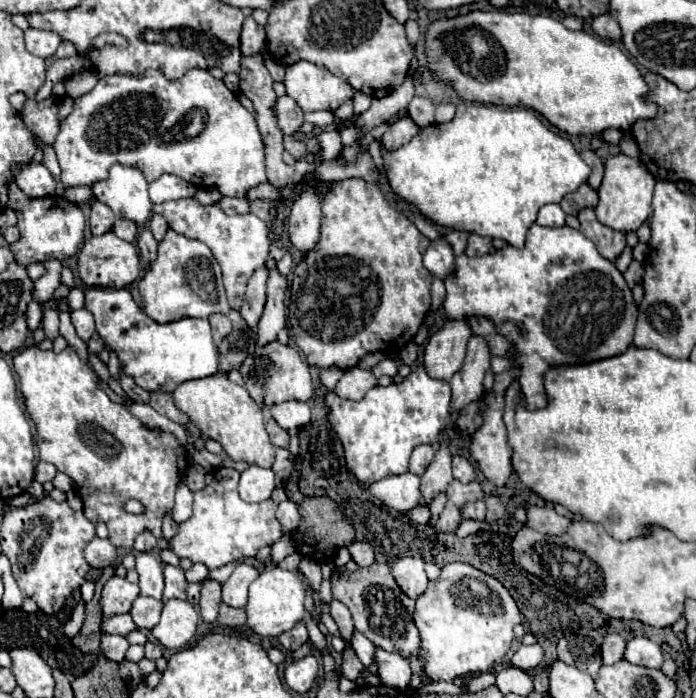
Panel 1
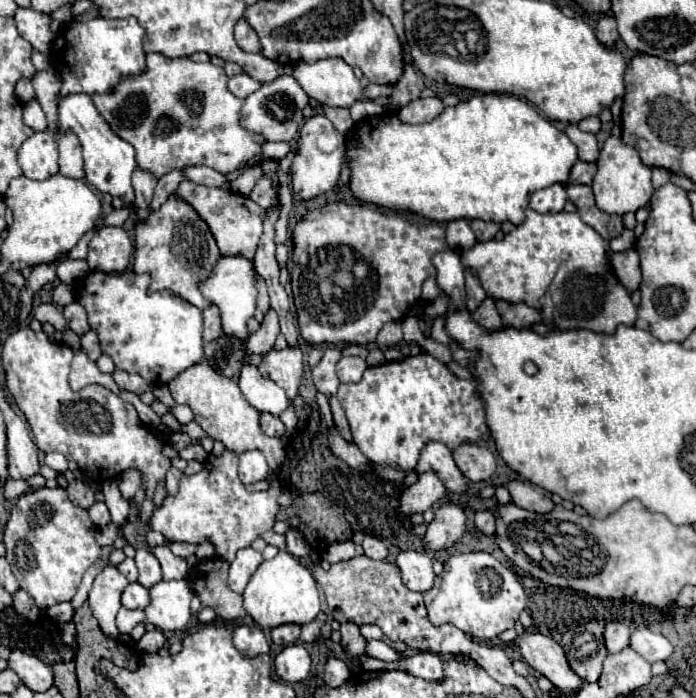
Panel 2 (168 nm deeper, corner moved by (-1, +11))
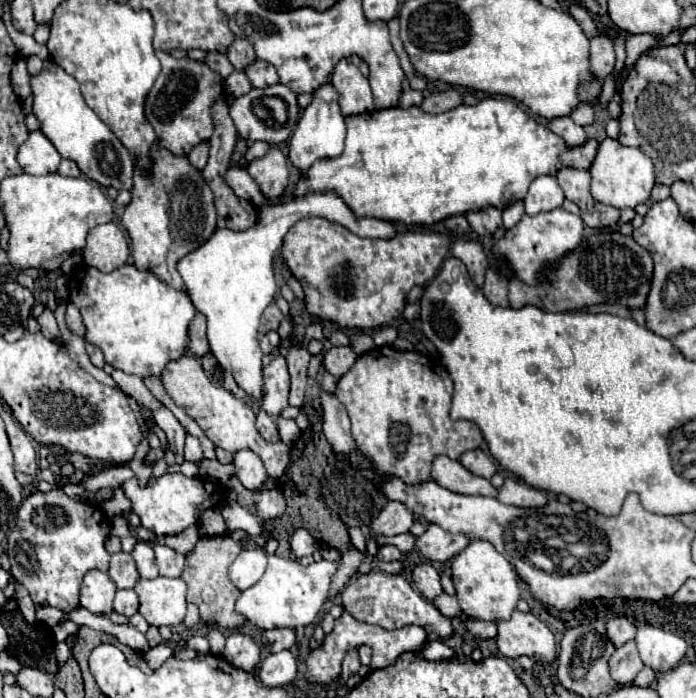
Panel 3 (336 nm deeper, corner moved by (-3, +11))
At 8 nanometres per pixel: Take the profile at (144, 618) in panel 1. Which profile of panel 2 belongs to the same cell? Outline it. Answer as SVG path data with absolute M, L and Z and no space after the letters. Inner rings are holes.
M138 582L128 584L126 590L122 592L122 606L124 608L130 608L130 610L140 608L140 610L144 610L148 604L150 604L150 590L144 588Z

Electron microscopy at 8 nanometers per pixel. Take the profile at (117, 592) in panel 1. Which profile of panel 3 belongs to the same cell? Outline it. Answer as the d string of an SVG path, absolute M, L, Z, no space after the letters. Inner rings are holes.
M90 570L80 586L80 606L86 610L100 614L112 612L112 600L116 594L116 586L106 572Z

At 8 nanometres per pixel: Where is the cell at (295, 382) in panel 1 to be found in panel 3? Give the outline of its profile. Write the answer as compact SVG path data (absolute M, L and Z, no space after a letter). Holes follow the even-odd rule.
M276 356L276 360L264 368L264 396L260 398L260 408L272 418L278 416L288 406L288 390L290 376L286 360L282 356Z

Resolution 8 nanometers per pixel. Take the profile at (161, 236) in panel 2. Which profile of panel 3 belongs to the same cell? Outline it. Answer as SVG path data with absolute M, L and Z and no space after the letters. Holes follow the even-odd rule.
M156 140L150 148L150 160L152 166L148 172L142 172L134 160L134 186L132 186L132 202L126 206L122 216L122 226L126 228L130 242L132 242L132 258L134 266L140 270L148 270L156 274L160 280L164 280L168 286L176 290L184 290L184 282L180 274L176 272L176 262L186 256L188 252L196 250L200 244L204 244L216 230L216 208L214 208L214 194L206 180L202 178L202 170L192 168L188 154L176 156L170 150L162 148Z

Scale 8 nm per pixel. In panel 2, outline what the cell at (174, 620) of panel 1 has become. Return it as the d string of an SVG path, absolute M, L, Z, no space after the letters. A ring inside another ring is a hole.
M170 580L170 582L158 582L150 588L152 602L144 610L146 622L154 624L162 632L182 630L192 612L190 612L190 600L192 600L192 588L186 580Z

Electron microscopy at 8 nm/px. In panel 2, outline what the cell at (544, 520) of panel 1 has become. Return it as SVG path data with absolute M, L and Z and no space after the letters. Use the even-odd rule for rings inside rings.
M514 480L508 484L508 490L512 494L512 500L516 506L534 510L538 514L546 514L554 510L554 502L550 500L550 494L546 490L540 490L536 486L530 486L528 482Z

